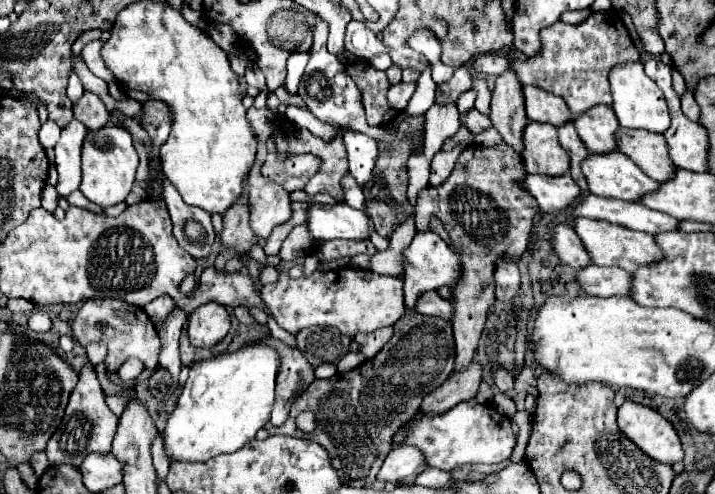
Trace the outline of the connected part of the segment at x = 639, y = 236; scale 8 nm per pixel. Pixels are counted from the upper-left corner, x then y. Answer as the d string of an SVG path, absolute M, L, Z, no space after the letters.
M577 218L575 220L575 232L579 234L581 242L585 244L587 252L591 254L593 262L597 266L619 266L627 272L637 272L641 266L655 264L657 260L663 260L663 252L655 242L653 234L629 230L625 226L611 224L607 220L591 220L591 218Z

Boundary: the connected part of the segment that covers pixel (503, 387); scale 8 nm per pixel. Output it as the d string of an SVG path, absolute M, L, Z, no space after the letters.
M497 370L497 372L493 372L493 382L495 382L495 386L497 386L501 392L513 390L513 376L507 374L505 370Z

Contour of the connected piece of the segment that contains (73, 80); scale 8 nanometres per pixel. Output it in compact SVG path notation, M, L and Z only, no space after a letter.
M71 70L71 74L69 74L69 86L67 86L67 94L69 94L69 98L75 102L77 98L81 98L81 94L83 94L83 84L81 84L81 80L79 80L79 76L75 74L75 70Z

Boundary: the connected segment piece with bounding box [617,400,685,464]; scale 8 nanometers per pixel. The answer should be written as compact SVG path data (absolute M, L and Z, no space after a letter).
M625 400L617 416L619 428L647 456L659 462L675 464L683 460L683 446L675 426L657 410Z

